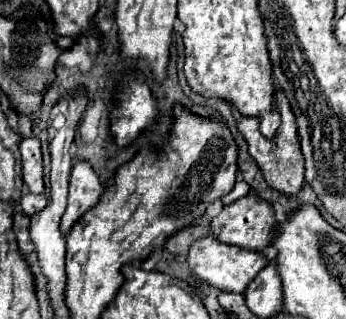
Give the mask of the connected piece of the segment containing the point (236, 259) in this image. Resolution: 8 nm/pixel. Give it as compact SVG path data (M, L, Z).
M209 236L203 240L197 240L187 256L187 264L191 268L191 272L195 276L199 276L201 280L213 284L215 288L223 290L223 292L237 292L243 294L249 286L249 282L267 266L267 258L261 252L255 250L245 250L239 246L231 246L225 242L219 242L217 238Z

